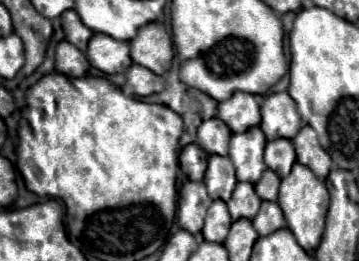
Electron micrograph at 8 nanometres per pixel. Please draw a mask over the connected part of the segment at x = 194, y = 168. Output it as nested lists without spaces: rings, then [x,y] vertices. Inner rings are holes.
[[[188,144],[180,152],[180,168],[190,180],[202,180],[208,166],[208,154],[198,144]]]

